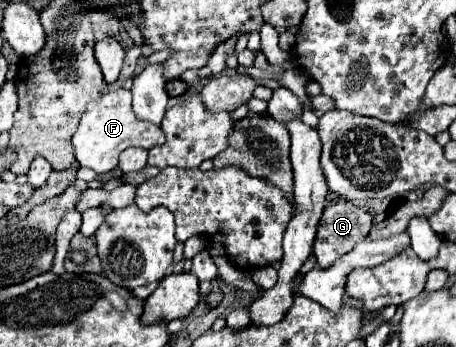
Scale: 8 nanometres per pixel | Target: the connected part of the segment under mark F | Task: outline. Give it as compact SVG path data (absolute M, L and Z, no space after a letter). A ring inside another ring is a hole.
M126 88L108 92L98 102L88 104L88 108L80 120L80 126L72 138L74 156L80 162L80 166L92 168L98 174L114 170L118 166L120 152L130 146L148 150L152 146L158 146L164 142L166 142L166 138L160 128L136 118L136 114L132 112L132 92Z

